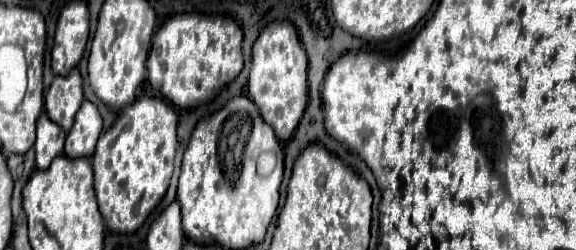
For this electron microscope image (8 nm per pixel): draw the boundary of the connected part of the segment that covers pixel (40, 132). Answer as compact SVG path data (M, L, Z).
M46 114L38 118L38 128L36 128L36 168L46 170L50 162L62 154L66 134L60 130Z

